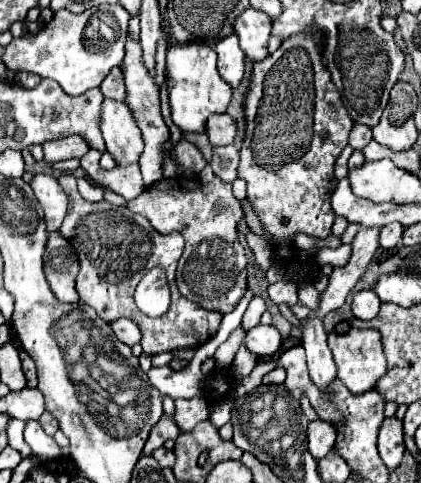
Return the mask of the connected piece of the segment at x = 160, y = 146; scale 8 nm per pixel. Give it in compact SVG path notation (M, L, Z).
M127 38L125 58L121 62L121 70L123 70L123 76L127 80L127 106L131 108L131 114L135 118L135 122L141 130L143 142L145 142L145 150L141 154L143 180L145 180L145 186L151 186L163 178L163 160L165 160L165 144L169 142L169 128L161 116L161 102L159 102L157 84L151 80L151 76L147 76L147 68L143 68L143 50L141 50L139 40Z

